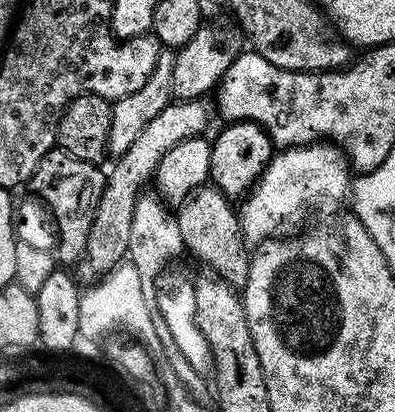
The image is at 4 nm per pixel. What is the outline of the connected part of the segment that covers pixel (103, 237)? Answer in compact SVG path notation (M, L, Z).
M188 98L185 100L172 100L164 108L164 112L154 117L144 128L144 132L140 132L138 139L132 143L132 148L128 148L128 152L124 152L122 157L113 163L114 167L108 170L106 174L106 186L102 189L100 196L100 204L94 213L94 223L90 229L88 236L88 244L86 245L86 253L81 262L77 263L76 274L79 279L85 280L101 280L115 270L117 266L123 265L127 261L130 253L130 241L132 240L132 212L136 212L136 200L138 199L142 186L147 181L153 179L154 174L158 170L158 161L164 156L164 152L168 152L168 148L176 148L176 144L180 144L180 140L185 138L200 138L207 132L210 126L210 110L212 114L212 106L206 98Z

